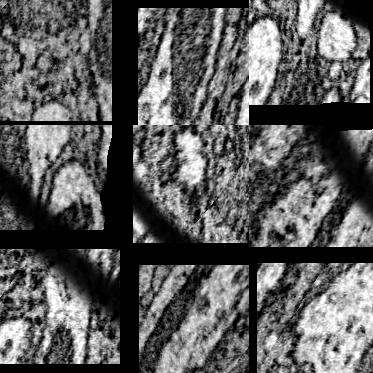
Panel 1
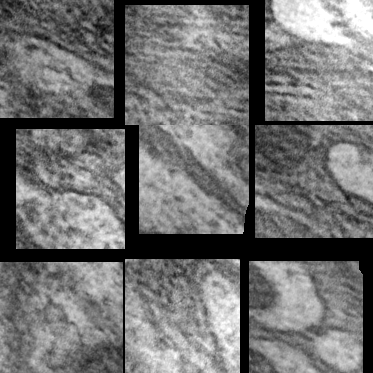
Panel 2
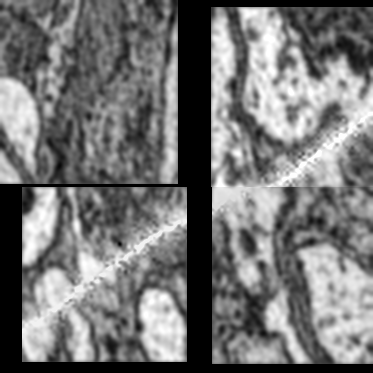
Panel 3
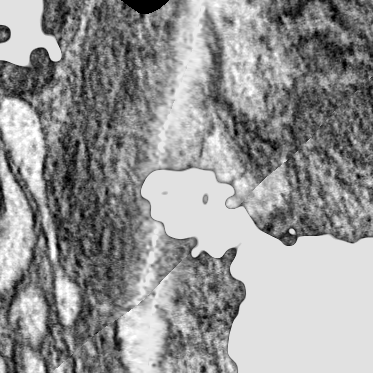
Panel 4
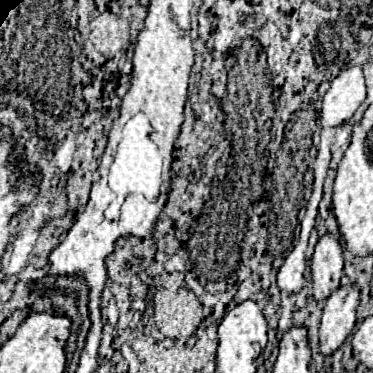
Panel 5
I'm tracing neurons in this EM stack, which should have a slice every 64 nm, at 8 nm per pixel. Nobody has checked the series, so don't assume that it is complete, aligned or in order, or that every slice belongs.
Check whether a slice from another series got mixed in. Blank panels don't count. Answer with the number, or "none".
none

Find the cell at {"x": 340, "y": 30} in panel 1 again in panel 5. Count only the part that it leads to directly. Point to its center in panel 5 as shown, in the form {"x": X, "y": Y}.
{"x": 326, "y": 260}

